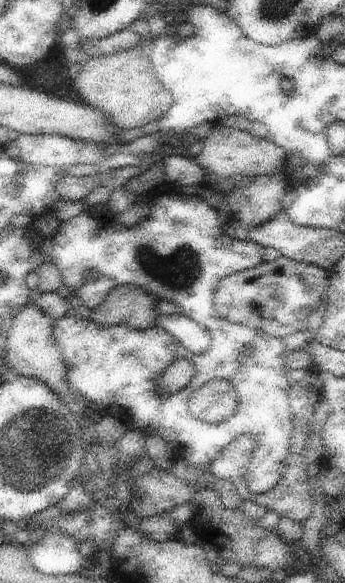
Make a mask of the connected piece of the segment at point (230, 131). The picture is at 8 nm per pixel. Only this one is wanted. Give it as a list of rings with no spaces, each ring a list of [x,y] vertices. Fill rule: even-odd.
[[[216,123],[212,134],[205,138],[203,143],[202,152],[194,159],[206,173],[216,174],[218,177],[230,178],[240,175],[256,178],[262,175],[277,175],[283,173],[284,168],[289,165],[288,150],[278,146],[272,138],[260,138],[251,131],[223,127]]]

